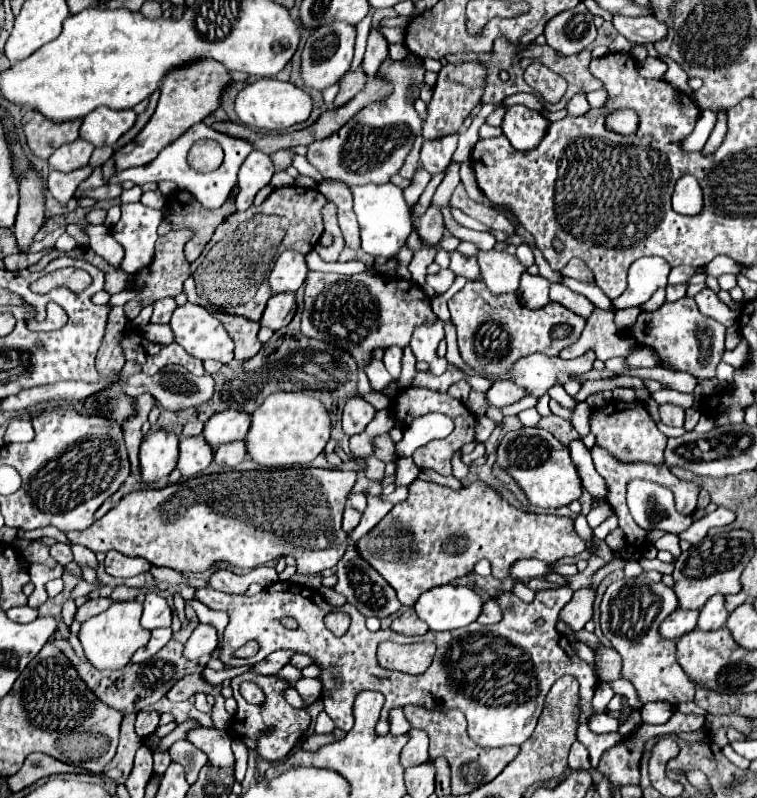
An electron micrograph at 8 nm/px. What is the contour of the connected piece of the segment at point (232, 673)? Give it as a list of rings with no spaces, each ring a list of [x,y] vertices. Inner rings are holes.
[[[249,665],[221,671],[215,671],[211,668],[205,667],[202,671],[202,675],[210,684],[221,685],[224,680],[231,679],[237,675],[241,675],[241,673],[245,673],[245,671],[248,671],[249,669]]]

